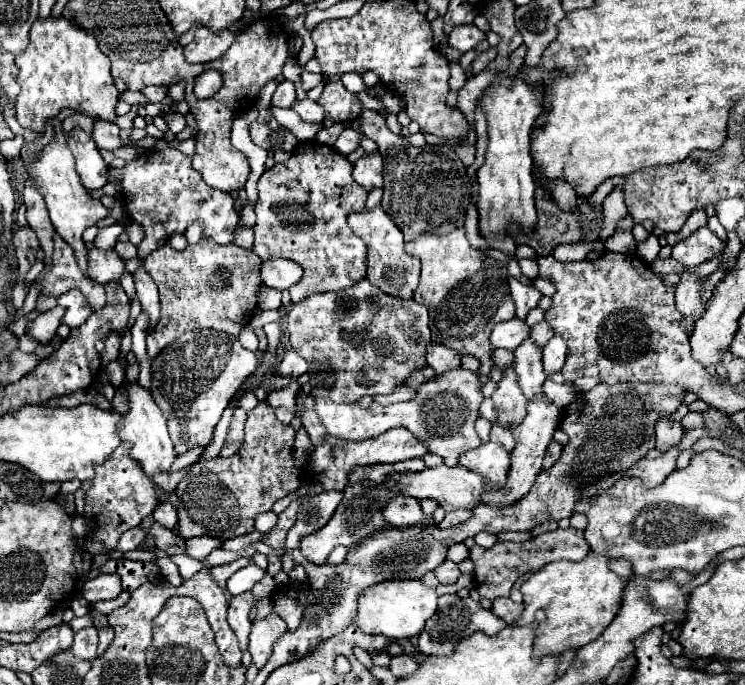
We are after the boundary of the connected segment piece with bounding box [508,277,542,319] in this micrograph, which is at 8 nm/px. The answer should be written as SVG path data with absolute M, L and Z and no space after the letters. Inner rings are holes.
M508 277L508 285L510 285L510 297L516 305L516 317L526 319L526 313L538 305L542 293L534 285L526 285L516 277Z

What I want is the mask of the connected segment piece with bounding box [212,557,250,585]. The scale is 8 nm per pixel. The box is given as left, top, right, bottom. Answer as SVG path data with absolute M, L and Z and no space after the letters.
M242 557L242 559L236 559L236 561L232 561L232 563L226 563L226 565L218 565L218 567L214 567L212 573L214 573L214 577L216 577L218 581L222 581L222 585L226 585L228 577L230 577L234 571L246 567L248 563L250 563L250 559L248 559L248 557Z

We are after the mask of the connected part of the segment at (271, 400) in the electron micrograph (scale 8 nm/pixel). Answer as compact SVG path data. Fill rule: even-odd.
M292 379L288 385L285 387L271 391L268 394L267 402L269 405L276 409L277 407L283 407L286 406L288 403L290 403L290 409L292 414L295 416L295 393L297 393L298 388L300 387L300 384L297 382L296 379Z

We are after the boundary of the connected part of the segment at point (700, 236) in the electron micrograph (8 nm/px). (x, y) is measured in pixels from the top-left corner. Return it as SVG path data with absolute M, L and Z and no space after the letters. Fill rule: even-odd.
M700 227L690 237L678 241L672 247L672 257L676 261L680 261L682 265L692 267L692 261L694 261L694 265L700 265L700 263L720 255L722 249L724 249L724 243L708 227Z

